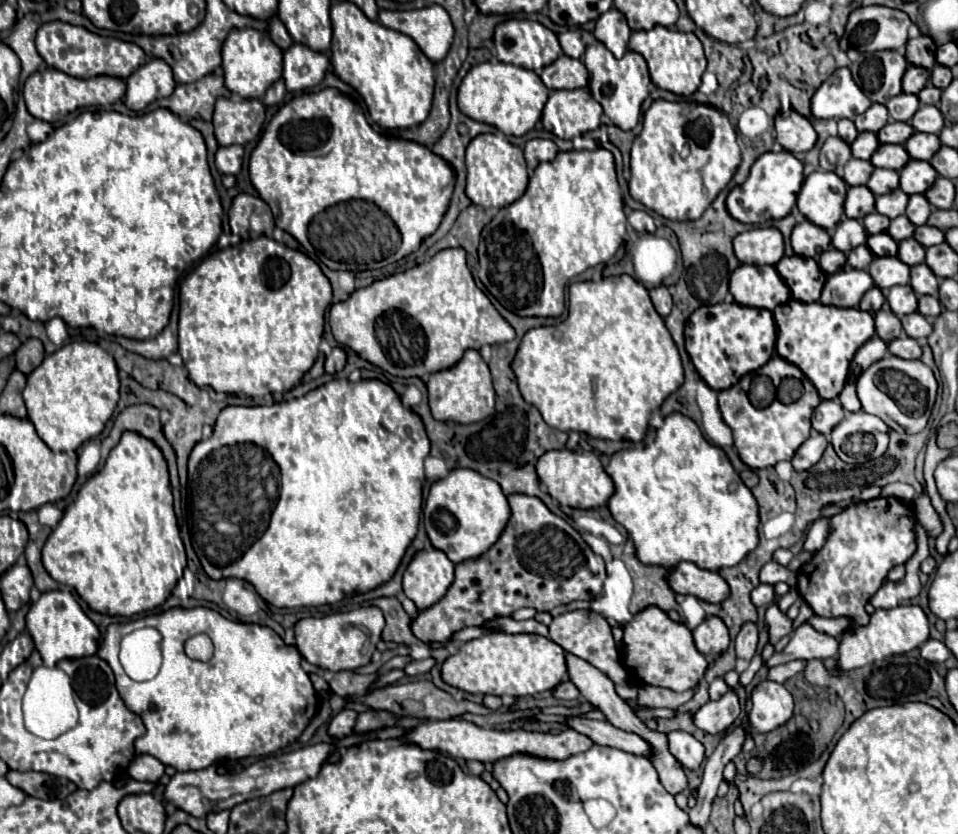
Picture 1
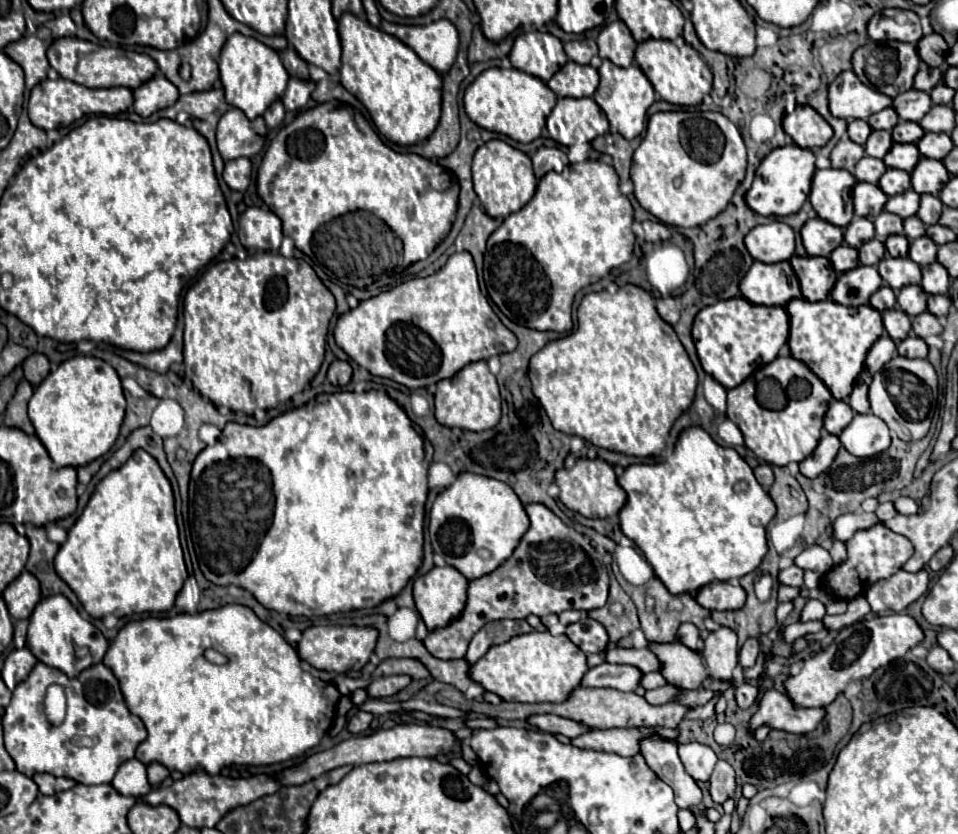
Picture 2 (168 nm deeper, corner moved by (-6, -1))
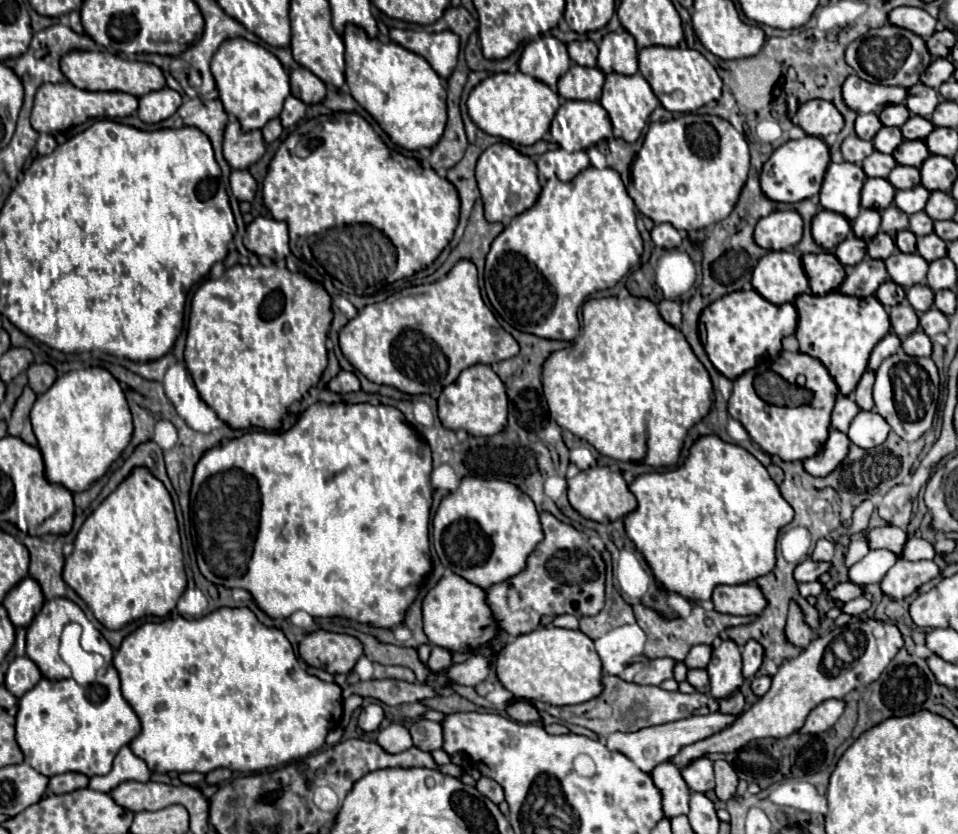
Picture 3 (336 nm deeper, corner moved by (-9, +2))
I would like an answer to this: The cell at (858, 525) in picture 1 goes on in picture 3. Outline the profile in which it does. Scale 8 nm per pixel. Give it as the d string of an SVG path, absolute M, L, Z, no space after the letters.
M886 524L866 532L866 542L870 548L886 548L896 556L902 556L906 540L908 540L906 532L902 528L896 528L894 524Z

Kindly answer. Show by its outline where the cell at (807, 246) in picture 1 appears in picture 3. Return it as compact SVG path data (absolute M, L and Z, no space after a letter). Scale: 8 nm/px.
M822 210L812 220L812 238L824 250L834 250L842 240L848 238L848 232L850 222L836 212Z

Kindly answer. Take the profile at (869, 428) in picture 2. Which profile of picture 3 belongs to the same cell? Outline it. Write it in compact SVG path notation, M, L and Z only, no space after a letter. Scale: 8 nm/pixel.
M860 410L856 420L852 420L852 424L850 424L848 438L856 446L868 450L868 448L880 446L888 438L888 432L890 432L890 428L888 428L888 424L884 424L884 418L878 412Z

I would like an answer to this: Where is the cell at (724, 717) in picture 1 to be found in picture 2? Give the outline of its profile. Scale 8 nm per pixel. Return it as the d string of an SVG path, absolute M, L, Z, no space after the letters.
M743 683L743 685L737 687L735 697L737 697L737 703L739 703L741 709L749 709L759 697L759 687L751 685L751 683Z

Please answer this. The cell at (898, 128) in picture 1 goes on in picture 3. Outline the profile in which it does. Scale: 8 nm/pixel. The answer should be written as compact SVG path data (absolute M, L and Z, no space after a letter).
M910 116L900 130L906 140L924 140L934 130L934 126L930 120L922 116Z

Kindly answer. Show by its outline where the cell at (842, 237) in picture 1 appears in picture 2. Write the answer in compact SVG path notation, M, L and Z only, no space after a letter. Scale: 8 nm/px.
M855 215L853 221L849 223L849 227L845 227L845 241L847 245L859 249L863 243L867 243L869 239L875 237L875 227L869 219Z

